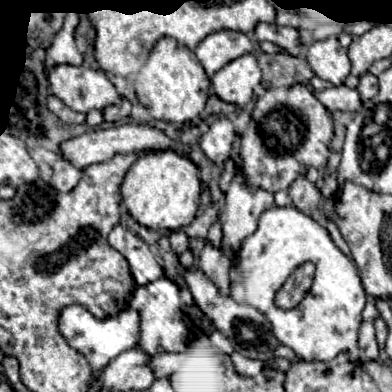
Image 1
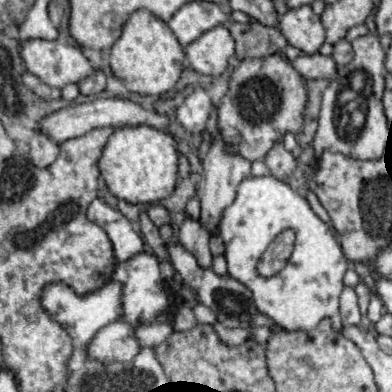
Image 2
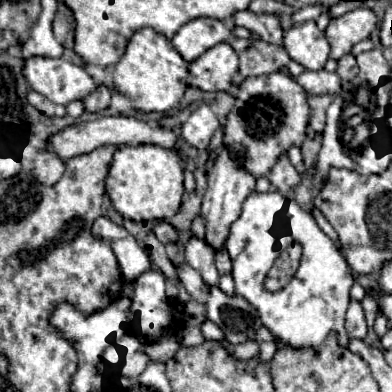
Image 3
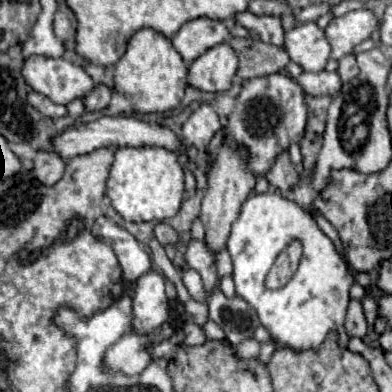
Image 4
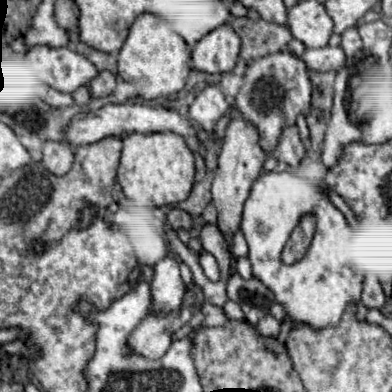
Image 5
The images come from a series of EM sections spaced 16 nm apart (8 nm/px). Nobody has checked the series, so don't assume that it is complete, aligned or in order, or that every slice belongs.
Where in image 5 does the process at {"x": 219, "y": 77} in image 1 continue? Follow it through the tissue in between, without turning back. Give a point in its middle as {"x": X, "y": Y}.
{"x": 216, "y": 53}

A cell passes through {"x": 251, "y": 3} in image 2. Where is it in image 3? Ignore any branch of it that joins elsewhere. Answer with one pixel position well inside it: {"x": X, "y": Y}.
{"x": 269, "y": 28}

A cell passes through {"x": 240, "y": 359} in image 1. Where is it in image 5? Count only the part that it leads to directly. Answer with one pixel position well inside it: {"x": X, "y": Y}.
{"x": 269, "y": 327}

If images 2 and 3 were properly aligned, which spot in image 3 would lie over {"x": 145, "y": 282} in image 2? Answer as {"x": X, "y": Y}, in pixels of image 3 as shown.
{"x": 151, "y": 299}

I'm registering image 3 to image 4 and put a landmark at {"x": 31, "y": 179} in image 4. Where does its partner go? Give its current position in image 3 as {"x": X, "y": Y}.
{"x": 31, "y": 179}

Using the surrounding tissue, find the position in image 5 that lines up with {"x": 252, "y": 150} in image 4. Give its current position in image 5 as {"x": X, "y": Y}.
{"x": 260, "y": 128}

